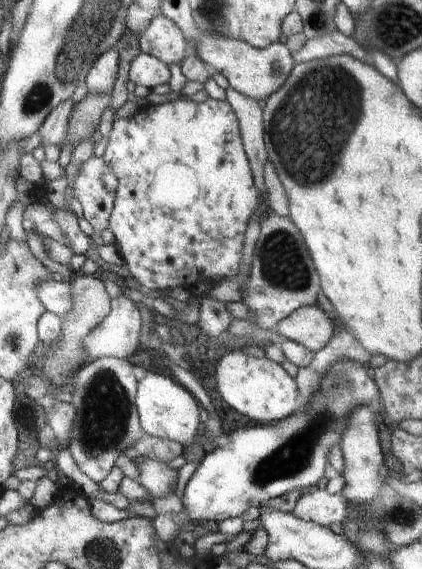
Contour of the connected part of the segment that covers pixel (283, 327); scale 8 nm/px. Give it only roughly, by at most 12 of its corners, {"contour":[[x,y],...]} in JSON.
{"contour":[[316,305],[278,324],[287,340],[319,352],[336,333]]}

